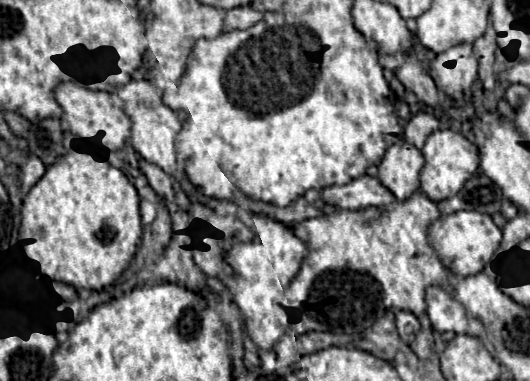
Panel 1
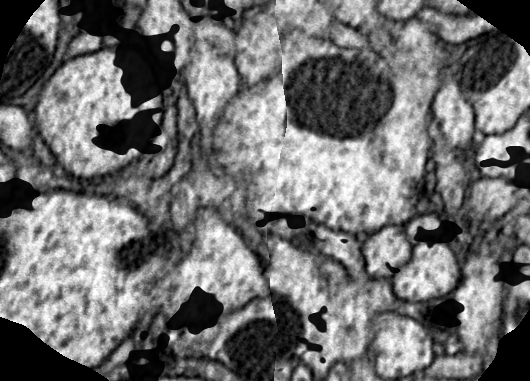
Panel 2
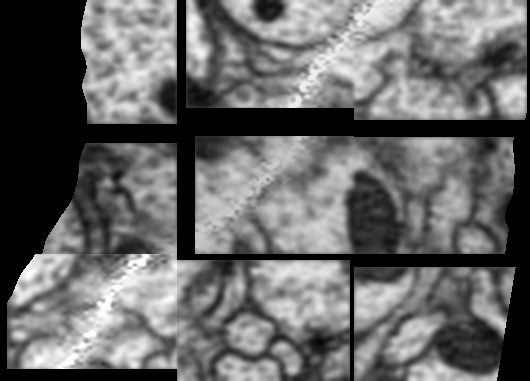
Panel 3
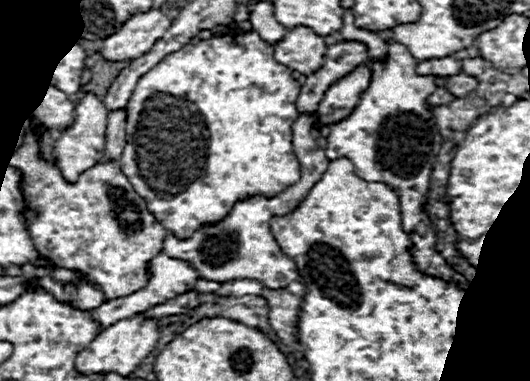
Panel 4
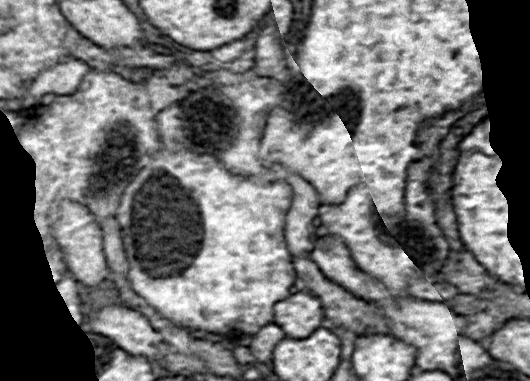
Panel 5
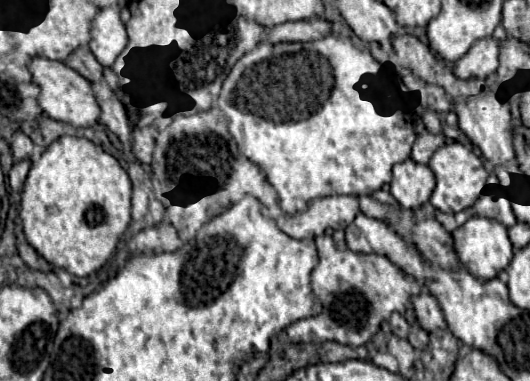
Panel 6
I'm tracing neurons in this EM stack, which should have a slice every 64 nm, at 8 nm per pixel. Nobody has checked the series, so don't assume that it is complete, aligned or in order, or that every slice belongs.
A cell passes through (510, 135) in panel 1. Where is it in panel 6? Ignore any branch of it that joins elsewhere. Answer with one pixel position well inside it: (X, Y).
(486, 120)

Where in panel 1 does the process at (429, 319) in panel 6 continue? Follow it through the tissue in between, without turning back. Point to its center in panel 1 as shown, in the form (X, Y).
(448, 315)

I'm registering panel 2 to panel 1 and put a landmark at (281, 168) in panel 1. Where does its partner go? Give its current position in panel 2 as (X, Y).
(288, 180)

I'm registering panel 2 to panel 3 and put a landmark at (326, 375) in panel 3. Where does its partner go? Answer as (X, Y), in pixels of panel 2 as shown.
(457, 200)

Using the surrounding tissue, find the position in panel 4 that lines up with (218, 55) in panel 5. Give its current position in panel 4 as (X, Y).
(231, 312)

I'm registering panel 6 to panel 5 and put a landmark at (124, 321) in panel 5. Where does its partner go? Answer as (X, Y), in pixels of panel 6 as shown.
(360, 17)

